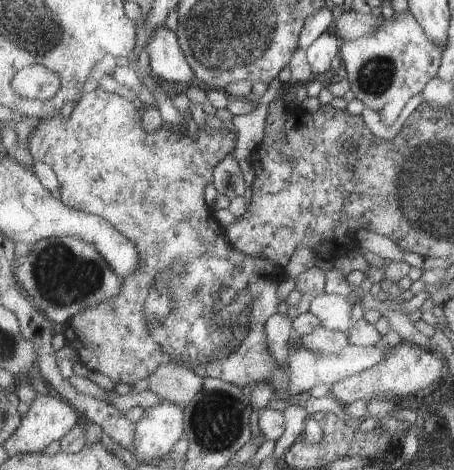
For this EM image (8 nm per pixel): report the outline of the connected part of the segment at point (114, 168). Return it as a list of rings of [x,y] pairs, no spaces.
[[[95,89],[87,94],[84,94],[80,101],[75,103],[74,110],[72,113],[67,117],[64,118],[62,114],[58,114],[57,116],[42,119],[41,121],[37,122],[36,128],[33,129],[33,131],[30,133],[28,137],[28,151],[30,151],[30,154],[33,157],[33,161],[42,161],[45,164],[48,164],[54,171],[55,175],[59,179],[60,183],[60,190],[59,195],[61,200],[68,206],[73,207],[74,209],[94,214],[103,218],[106,218],[106,221],[109,221],[113,226],[120,232],[122,235],[125,235],[136,247],[139,251],[139,259],[141,260],[141,264],[139,265],[139,268],[136,269],[134,273],[131,273],[130,275],[127,275],[125,277],[124,286],[122,286],[122,291],[120,294],[118,294],[116,297],[113,297],[112,299],[106,300],[105,302],[102,302],[100,305],[93,305],[92,307],[89,307],[88,309],[85,309],[84,311],[81,311],[80,313],[77,313],[74,315],[72,319],[70,319],[69,322],[66,323],[64,326],[64,331],[62,334],[65,336],[66,343],[69,344],[77,353],[78,359],[86,365],[86,367],[89,367],[89,369],[92,372],[98,372],[102,373],[103,375],[108,376],[114,383],[127,383],[128,385],[134,386],[136,385],[140,380],[143,379],[149,379],[150,375],[154,373],[154,371],[157,370],[161,365],[166,365],[169,363],[173,364],[182,364],[185,365],[187,368],[190,368],[197,372],[198,375],[201,375],[203,378],[218,378],[221,380],[224,380],[225,382],[230,382],[233,384],[236,384],[237,386],[242,387],[251,387],[257,386],[260,382],[268,382],[273,386],[276,392],[283,392],[284,394],[289,393],[289,387],[291,384],[291,369],[290,364],[279,364],[278,360],[275,358],[275,355],[269,350],[269,343],[267,342],[267,331],[265,328],[266,322],[274,315],[278,313],[278,305],[280,305],[281,298],[278,297],[278,287],[280,287],[280,283],[285,279],[286,277],[286,271],[285,268],[280,267],[276,262],[274,262],[271,259],[260,257],[260,256],[251,256],[246,255],[244,252],[241,252],[239,249],[236,249],[233,244],[229,242],[229,239],[226,237],[225,234],[225,228],[223,225],[219,222],[219,219],[214,214],[214,212],[209,208],[208,205],[206,205],[206,201],[204,201],[204,189],[210,185],[210,183],[213,183],[214,181],[214,170],[216,169],[216,166],[223,160],[226,159],[230,154],[233,153],[233,151],[236,149],[237,146],[237,133],[234,131],[233,125],[231,123],[224,123],[223,127],[217,130],[216,128],[202,128],[201,130],[198,129],[198,133],[195,137],[190,137],[188,135],[188,131],[183,127],[171,127],[169,125],[166,125],[165,127],[160,128],[156,131],[148,131],[145,129],[144,123],[143,123],[143,117],[140,116],[140,111],[138,111],[138,108],[132,101],[126,101],[126,97],[122,97],[121,95],[113,94],[111,92],[105,92],[102,89]]]

